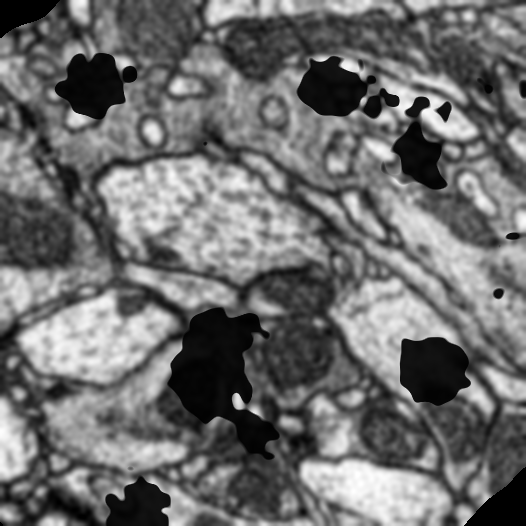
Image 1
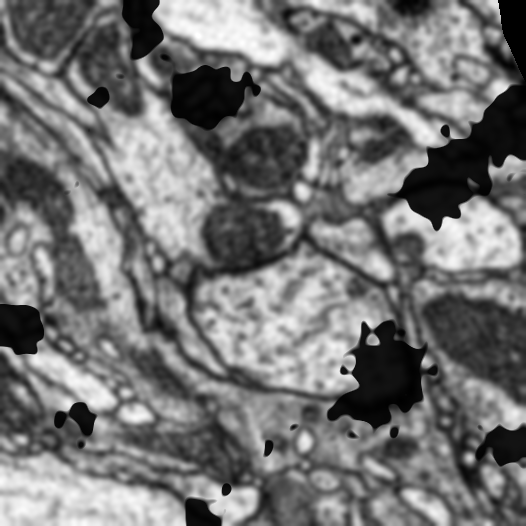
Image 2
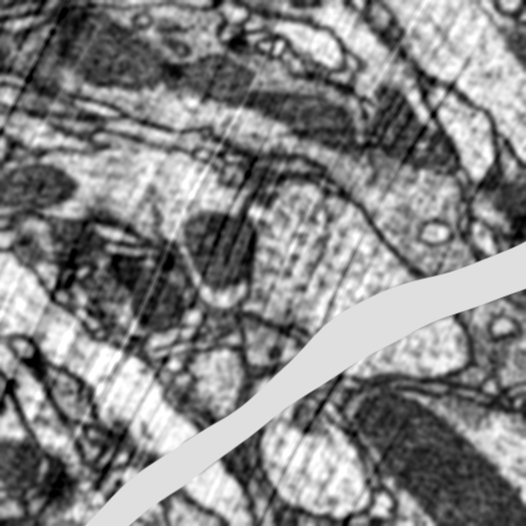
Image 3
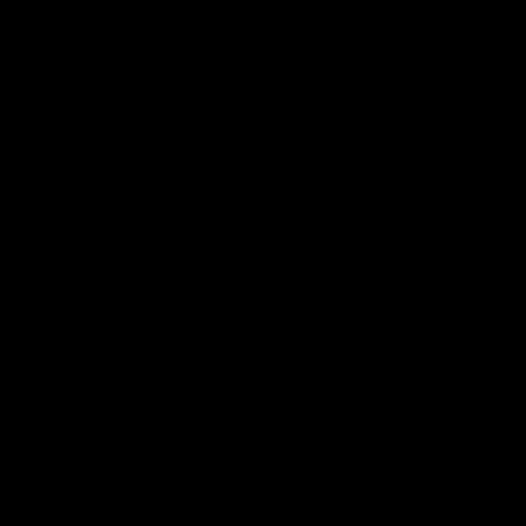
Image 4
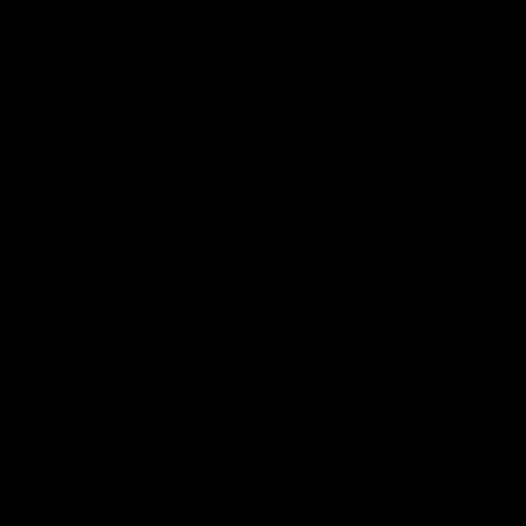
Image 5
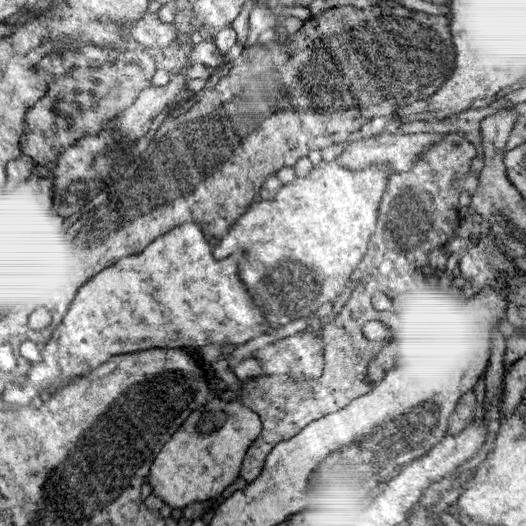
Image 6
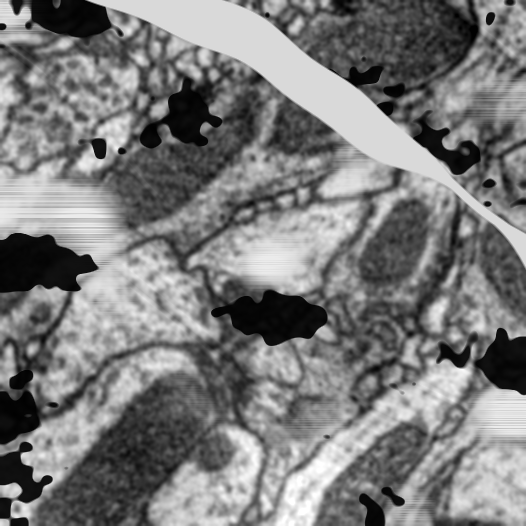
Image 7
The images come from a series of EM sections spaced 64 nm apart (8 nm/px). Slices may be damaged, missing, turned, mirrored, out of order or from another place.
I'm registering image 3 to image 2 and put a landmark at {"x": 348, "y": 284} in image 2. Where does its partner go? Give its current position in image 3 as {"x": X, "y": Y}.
{"x": 294, "y": 314}

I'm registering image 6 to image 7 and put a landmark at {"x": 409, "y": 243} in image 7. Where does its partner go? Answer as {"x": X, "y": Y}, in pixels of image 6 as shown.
{"x": 420, "y": 221}

